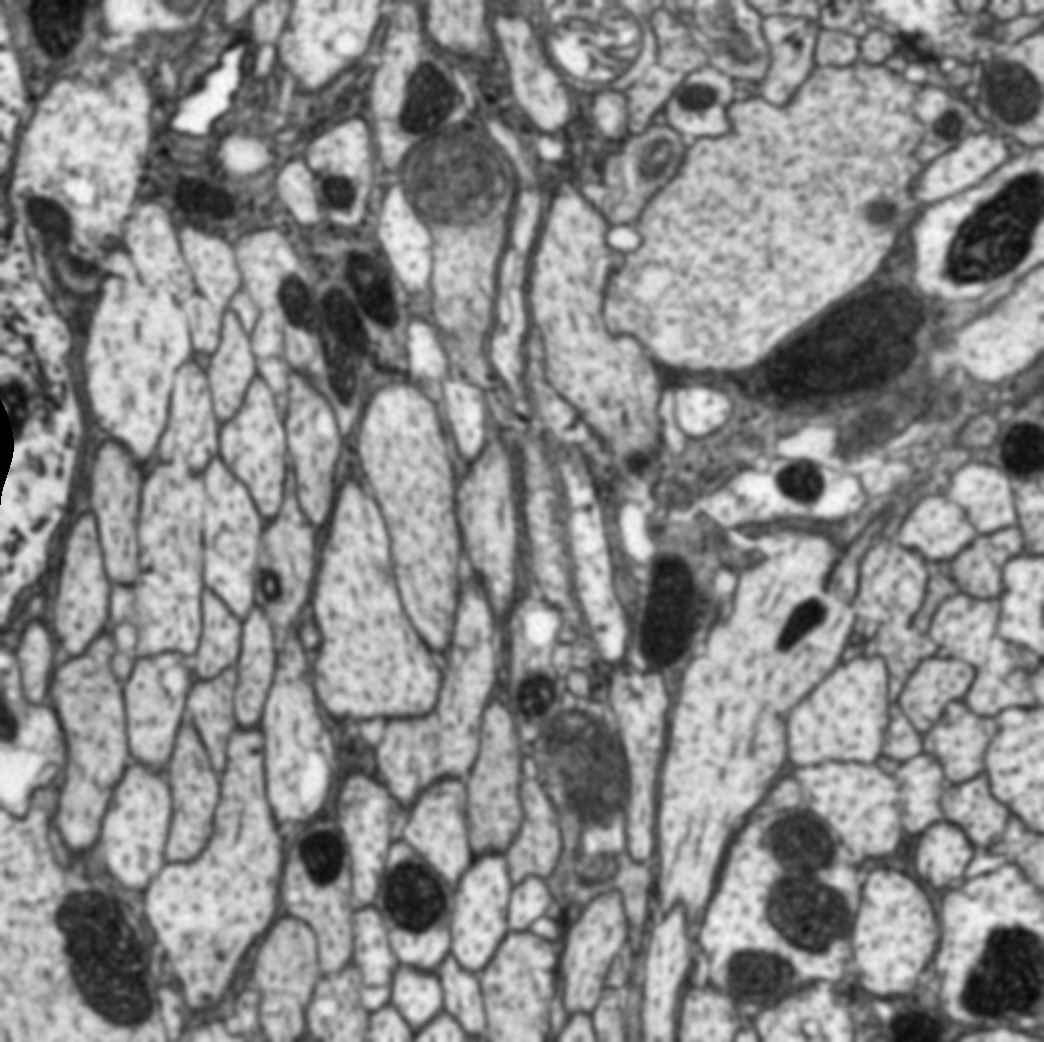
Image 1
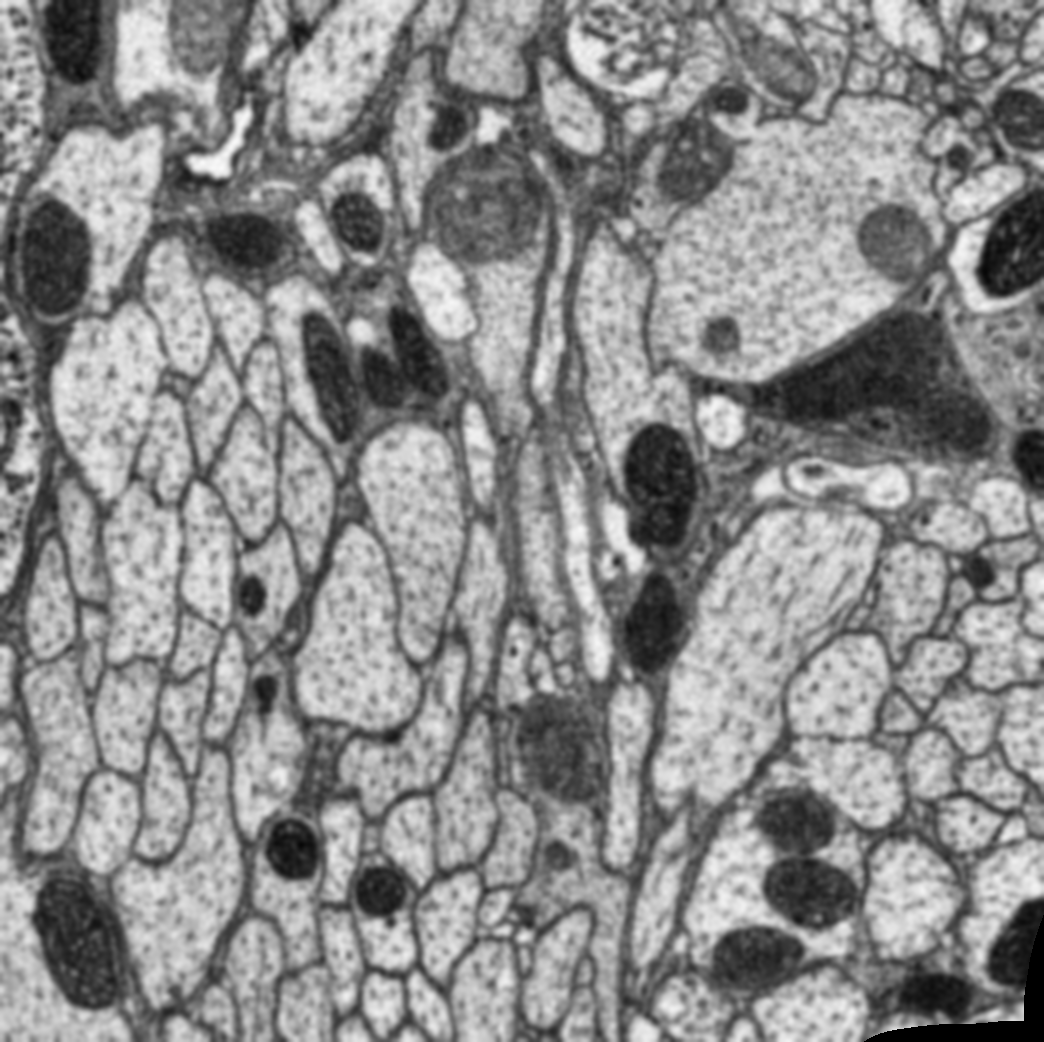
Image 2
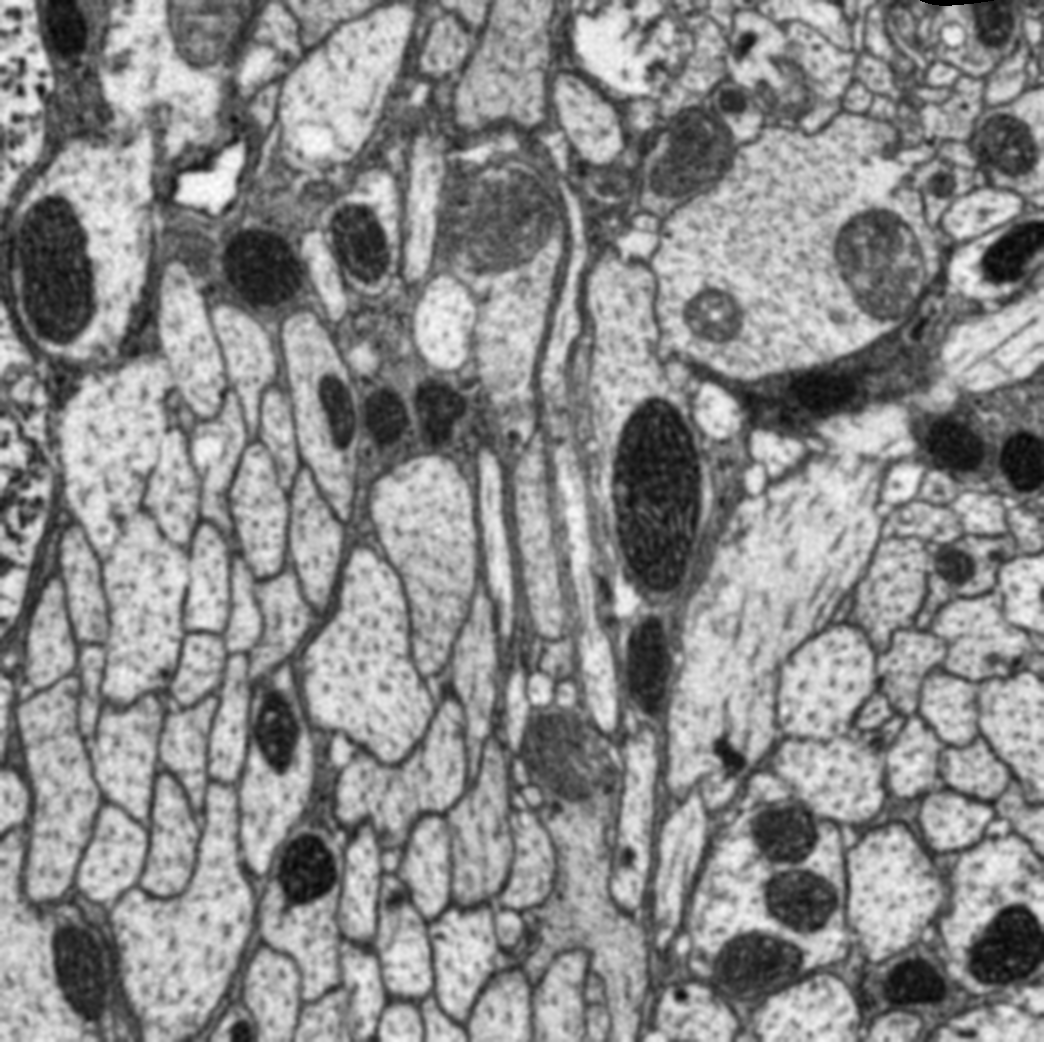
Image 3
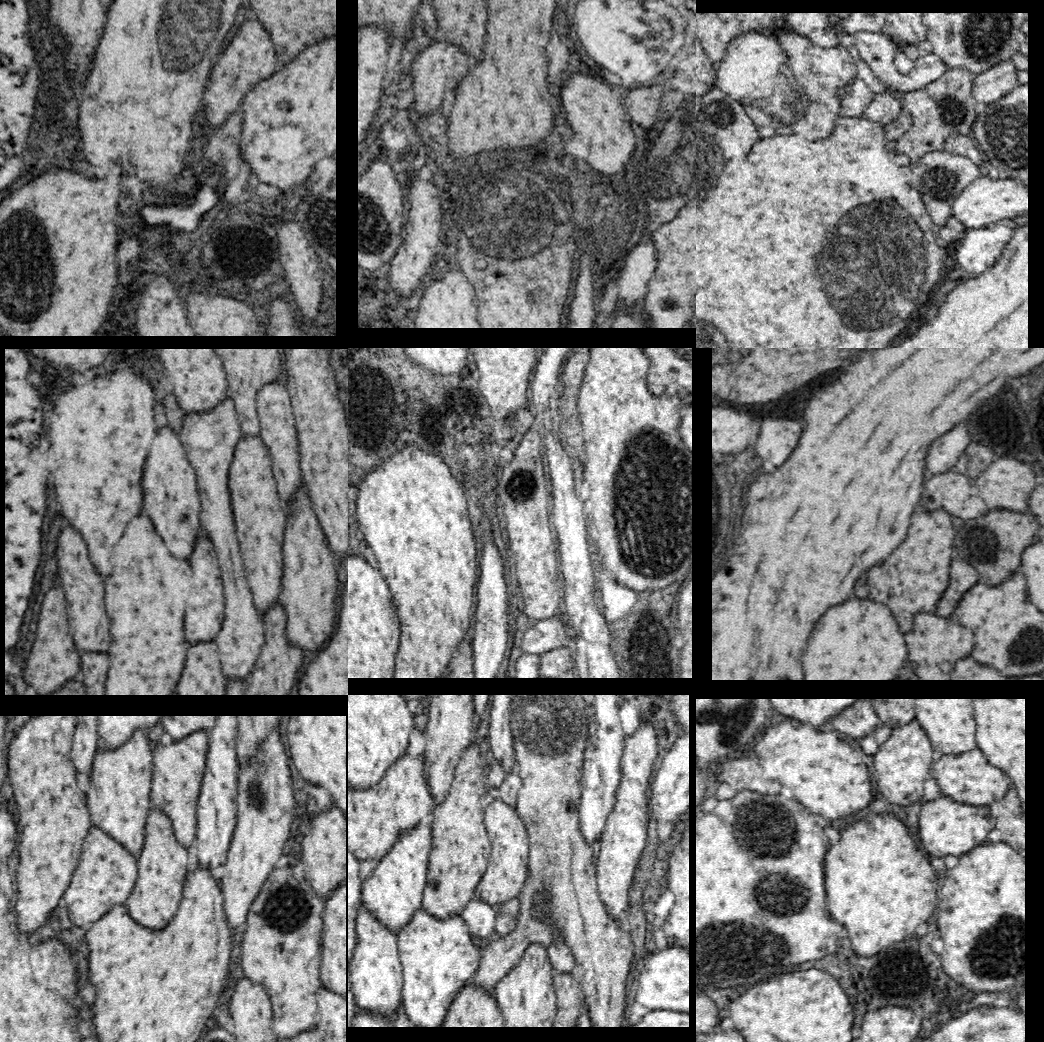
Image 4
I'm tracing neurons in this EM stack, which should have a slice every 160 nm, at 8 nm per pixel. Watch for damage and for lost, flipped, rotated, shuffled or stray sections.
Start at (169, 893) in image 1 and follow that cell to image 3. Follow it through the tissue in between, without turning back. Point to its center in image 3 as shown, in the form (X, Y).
(178, 952)

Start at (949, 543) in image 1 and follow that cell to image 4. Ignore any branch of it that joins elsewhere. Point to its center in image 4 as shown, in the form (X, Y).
(958, 495)

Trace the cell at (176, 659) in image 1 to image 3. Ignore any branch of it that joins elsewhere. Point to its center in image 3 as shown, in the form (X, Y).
(124, 756)

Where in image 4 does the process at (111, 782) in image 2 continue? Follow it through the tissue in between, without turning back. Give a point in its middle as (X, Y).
(108, 872)

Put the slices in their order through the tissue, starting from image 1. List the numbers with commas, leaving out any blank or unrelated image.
1, 2, 3, 4

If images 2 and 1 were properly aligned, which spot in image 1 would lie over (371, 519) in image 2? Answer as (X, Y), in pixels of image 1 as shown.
(373, 511)

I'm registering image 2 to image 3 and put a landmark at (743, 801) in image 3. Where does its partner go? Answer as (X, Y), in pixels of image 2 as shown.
(748, 785)

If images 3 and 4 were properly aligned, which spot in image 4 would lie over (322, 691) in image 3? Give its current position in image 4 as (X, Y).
(307, 724)

